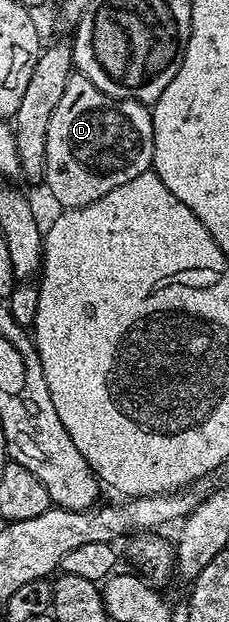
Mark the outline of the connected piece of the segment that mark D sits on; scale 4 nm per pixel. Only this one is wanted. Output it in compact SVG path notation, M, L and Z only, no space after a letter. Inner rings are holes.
M73 73L68 77L65 93L48 123L42 182L47 183L52 197L60 203L60 208L84 207L105 197L105 193L117 189L117 185L125 185L125 181L133 181L133 177L141 177L141 173L152 170L154 148L153 121L148 104L109 97L101 93L93 81Z

